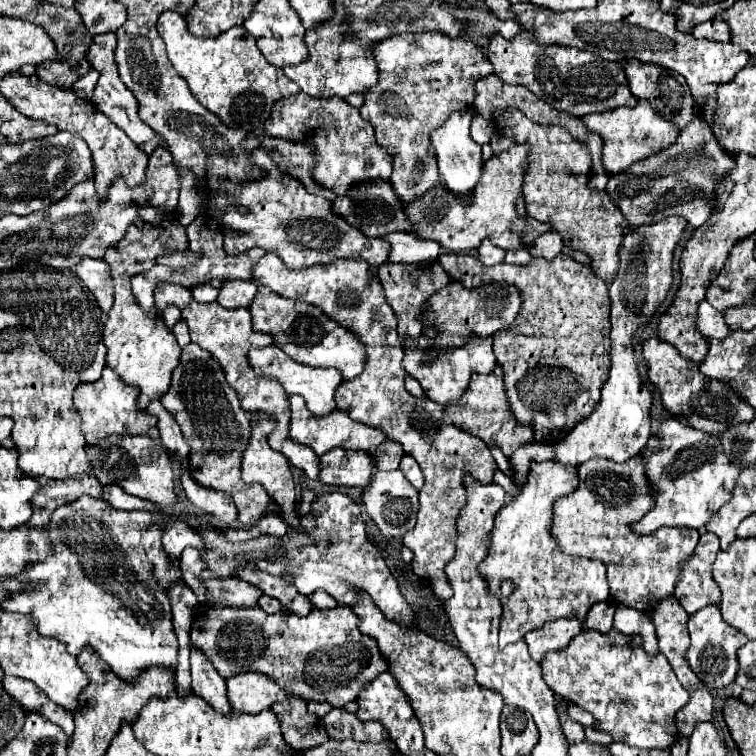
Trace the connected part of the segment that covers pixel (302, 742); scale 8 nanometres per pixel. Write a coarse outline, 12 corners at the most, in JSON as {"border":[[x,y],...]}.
{"border":[[304,699],[274,703],[286,743],[296,751],[328,739]]}

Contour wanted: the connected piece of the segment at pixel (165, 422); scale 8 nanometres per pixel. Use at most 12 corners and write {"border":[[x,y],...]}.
{"border":[[150,401],[150,415],[158,417],[162,443],[178,459],[188,457],[178,423],[162,407],[160,401]]}

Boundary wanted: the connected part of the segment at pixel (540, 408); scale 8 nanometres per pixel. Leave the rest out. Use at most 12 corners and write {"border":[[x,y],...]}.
{"border":[[566,253],[484,267],[520,289],[494,335],[508,401],[546,439],[598,405],[610,369],[606,281]]}

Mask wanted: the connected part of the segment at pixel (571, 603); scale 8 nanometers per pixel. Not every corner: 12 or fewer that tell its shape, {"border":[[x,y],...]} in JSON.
{"border":[[532,463],[480,573],[510,597],[500,649],[610,597],[602,561],[550,535],[578,467]]}

